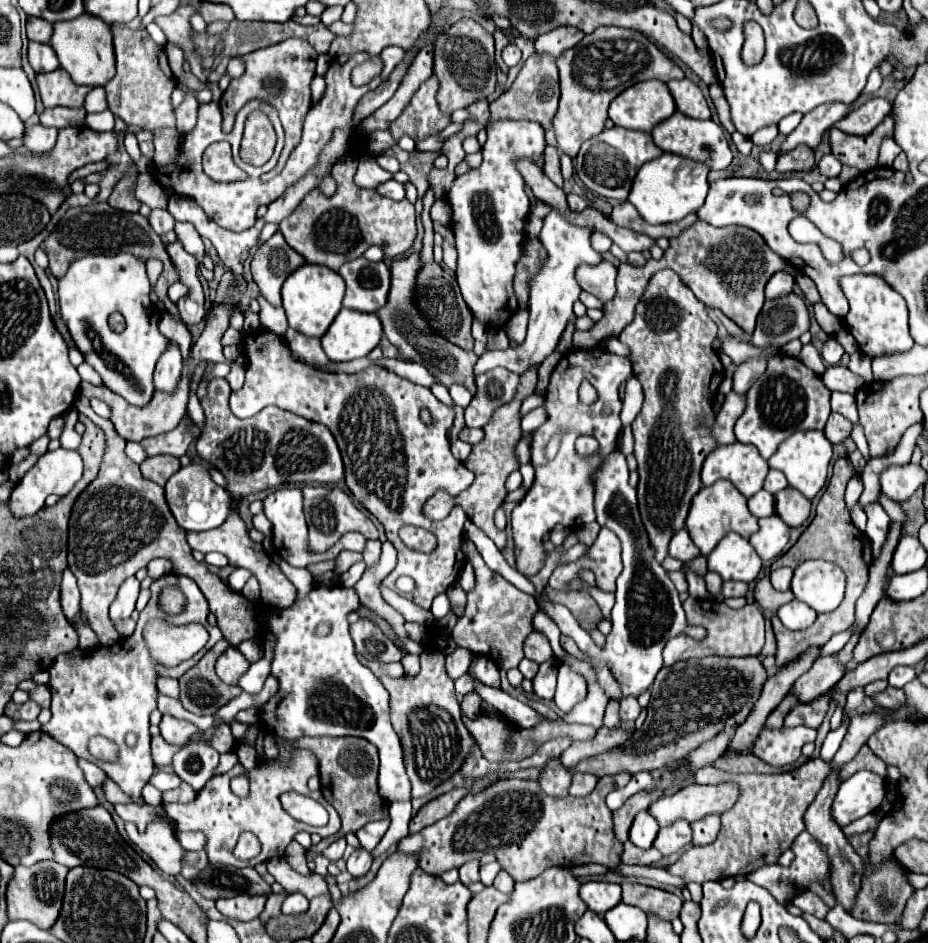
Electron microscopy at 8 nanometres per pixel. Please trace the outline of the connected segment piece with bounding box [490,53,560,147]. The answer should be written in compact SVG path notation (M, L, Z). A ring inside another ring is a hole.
M534 53L532 57L526 59L524 67L520 69L516 81L512 83L510 89L506 89L498 99L490 103L490 119L528 119L528 121L538 121L546 129L546 141L548 145L556 147L556 137L554 137L554 127L552 119L558 109L558 99L560 99L560 85L558 85L558 67L556 67L554 57L538 55Z

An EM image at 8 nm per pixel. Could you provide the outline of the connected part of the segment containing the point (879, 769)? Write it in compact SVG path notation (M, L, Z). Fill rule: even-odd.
M864 745L850 763L842 765L840 779L848 779L850 775L854 775L854 773L860 771L860 769L868 769L868 771L874 771L874 773L886 777L886 763L884 763L882 759L878 759L878 757L870 751L868 745Z

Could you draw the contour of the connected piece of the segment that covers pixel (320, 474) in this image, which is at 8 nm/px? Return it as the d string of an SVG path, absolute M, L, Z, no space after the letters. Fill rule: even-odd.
M216 363L212 375L200 381L196 393L204 399L200 401L204 409L204 429L196 441L198 455L214 465L226 479L226 491L232 501L240 501L246 495L260 493L264 489L280 487L286 483L338 483L344 479L344 465L334 441L334 435L328 427L298 417L294 413L286 413L278 407L264 407L258 415L250 419L238 419L230 407L230 385L226 377L230 367L226 363ZM210 381L210 383L208 383ZM208 385L208 393L206 393ZM288 431L288 435L286 435Z

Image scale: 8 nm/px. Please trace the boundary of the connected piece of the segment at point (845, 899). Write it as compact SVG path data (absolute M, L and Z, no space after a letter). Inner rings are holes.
M834 767L832 773L828 773L828 777L824 779L822 789L818 791L814 803L808 807L808 811L804 815L804 823L806 823L806 831L810 831L814 837L818 837L820 843L824 843L828 847L830 863L832 863L832 875L830 875L832 891L834 891L838 903L844 907L844 911L850 913L854 909L854 899L858 895L860 881L862 881L862 875L864 875L864 863L862 863L862 857L852 849L850 841L846 839L846 835L842 833L842 829L838 829L838 825L832 821L832 815L830 815L832 799L834 799L834 793L838 791L838 785L840 785L840 781L838 781L838 769L840 767Z

